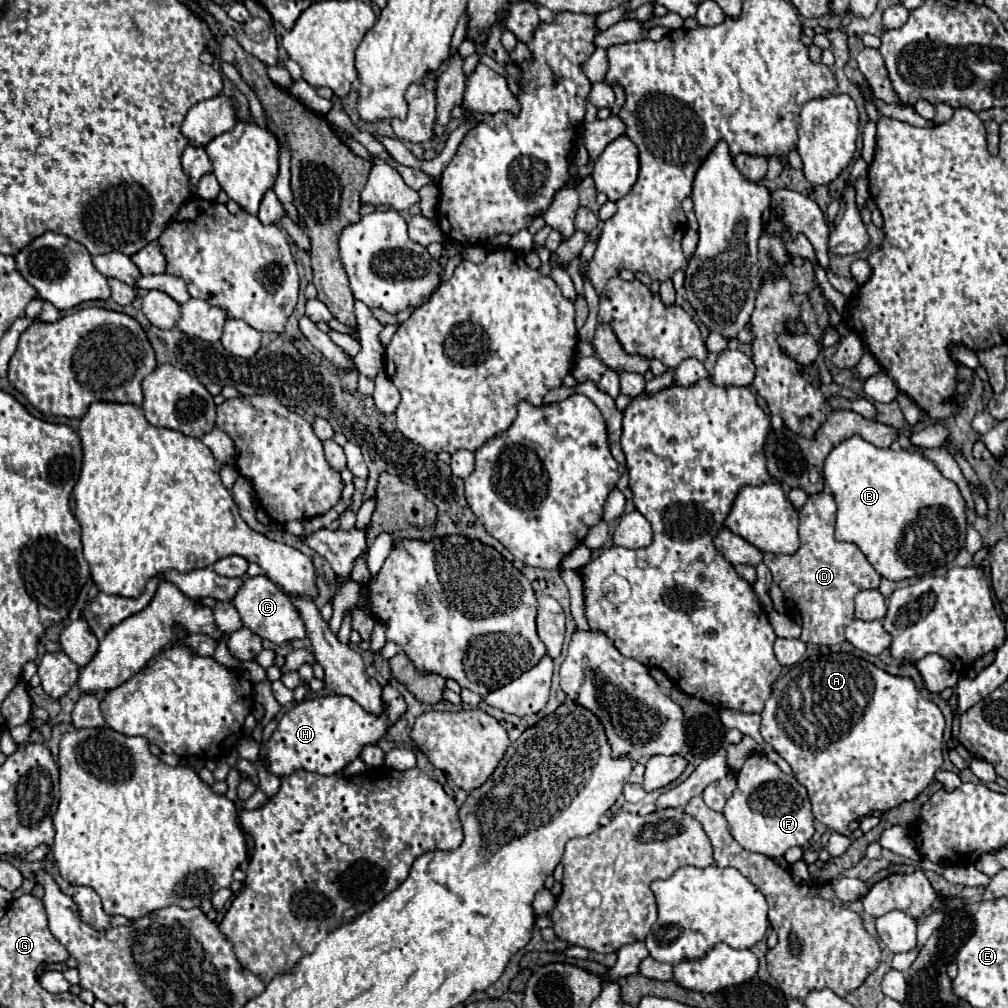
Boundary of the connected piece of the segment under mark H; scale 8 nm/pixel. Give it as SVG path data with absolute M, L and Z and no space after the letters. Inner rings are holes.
M383 687L383 697L389 707L383 715L365 713L353 699L343 695L327 695L321 699L297 703L279 719L275 733L263 749L269 759L269 769L273 769L273 773L277 773L279 777L301 767L321 775L339 773L359 757L365 745L376 744L384 738L389 725L405 713L407 705L397 687Z

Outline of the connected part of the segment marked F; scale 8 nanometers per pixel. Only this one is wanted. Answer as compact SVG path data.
M763 753L751 755L737 773L737 789L727 801L723 815L741 847L771 859L781 857L791 847L807 845L815 833L807 789L793 775L785 775Z

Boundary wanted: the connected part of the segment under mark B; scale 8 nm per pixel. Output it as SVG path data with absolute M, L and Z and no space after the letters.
M853 435L851 439L845 439L831 449L825 459L823 479L837 503L835 539L855 543L865 553L875 571L889 581L929 575L937 567L949 565L965 547L965 501L957 485L943 477L933 461L921 453L907 449L879 449L867 443L863 437Z

